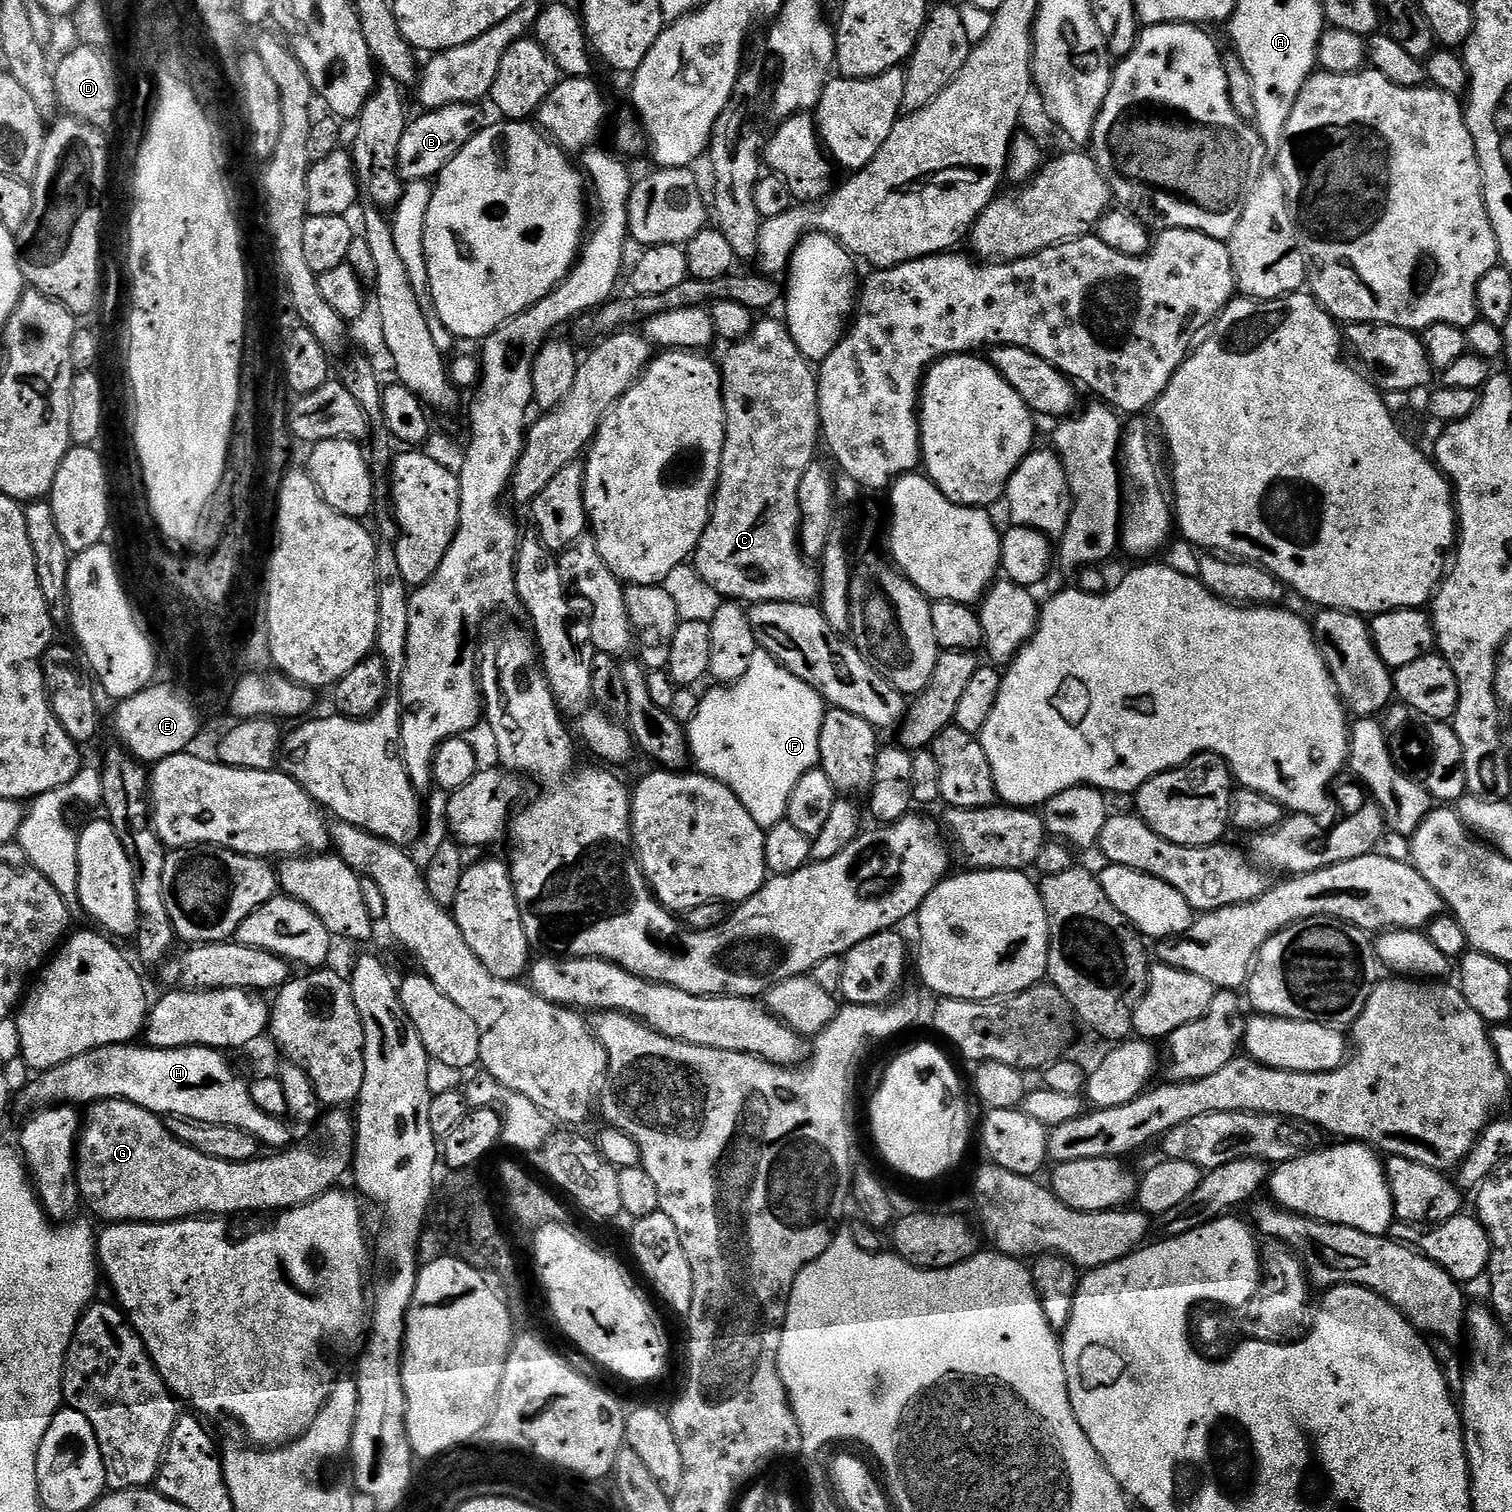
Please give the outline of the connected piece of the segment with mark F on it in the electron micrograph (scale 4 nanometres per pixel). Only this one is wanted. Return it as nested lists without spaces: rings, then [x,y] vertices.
[[[757,650],[753,660],[750,661],[750,667],[747,668],[746,674],[742,674],[742,678],[737,684],[712,686],[708,693],[703,693],[700,696],[698,714],[694,714],[694,718],[686,726],[691,763],[694,765],[695,771],[725,784],[738,798],[738,802],[742,802],[742,806],[746,806],[746,814],[750,814],[750,818],[754,818],[754,822],[758,822],[760,828],[767,830],[787,817],[788,799],[790,794],[794,794],[794,786],[798,786],[798,778],[802,778],[802,774],[806,774],[811,768],[819,765],[818,738],[822,730],[825,711],[824,699],[813,688],[806,686],[806,682],[802,682],[802,678],[794,678],[794,674],[790,674],[790,670],[782,667],[773,656]]]

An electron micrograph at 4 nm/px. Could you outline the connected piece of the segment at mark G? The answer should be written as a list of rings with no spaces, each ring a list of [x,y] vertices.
[[[100,1100],[87,1112],[76,1146],[76,1185],[80,1188],[83,1207],[101,1216],[104,1222],[113,1224],[165,1224],[193,1218],[233,1218],[239,1212],[275,1213],[300,1208],[333,1191],[347,1172],[349,1175],[354,1164],[356,1121],[348,1110],[332,1110],[323,1117],[324,1145],[321,1148],[311,1152],[308,1148],[289,1146],[245,1164],[210,1158],[194,1150],[186,1142],[174,1138],[161,1117],[129,1100]]]

